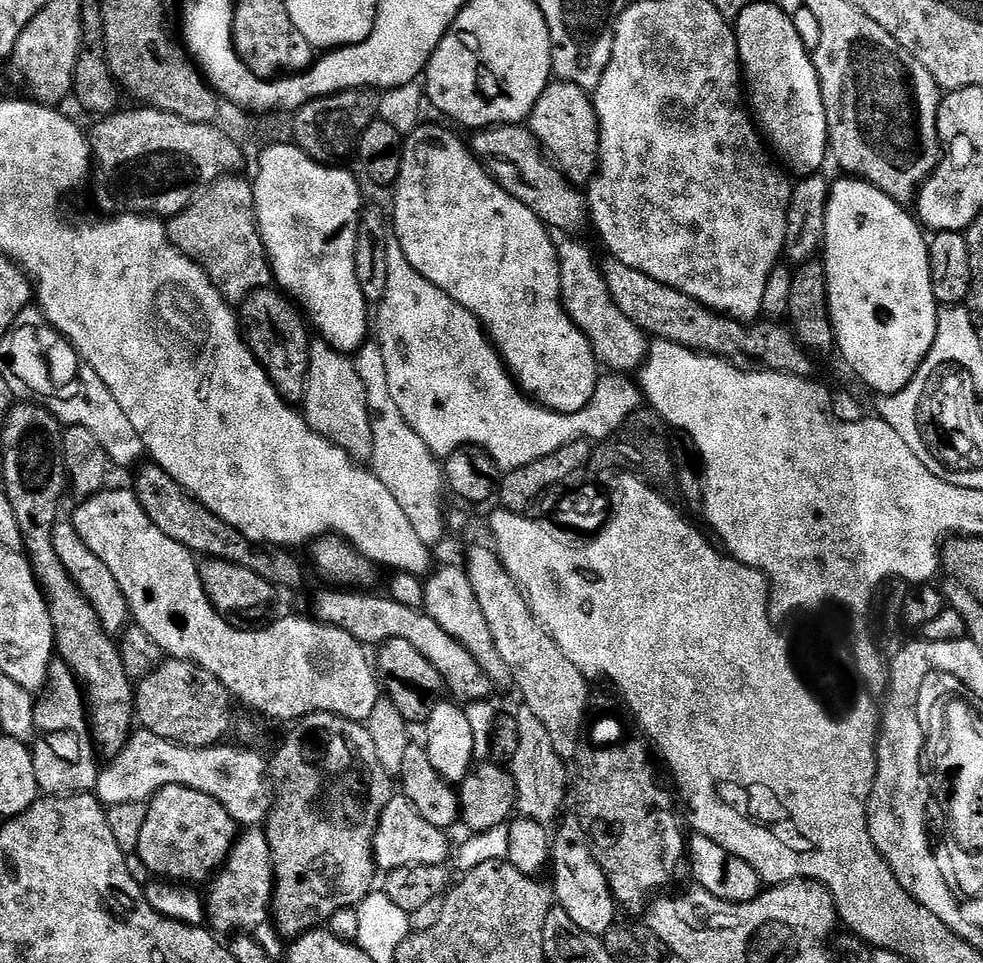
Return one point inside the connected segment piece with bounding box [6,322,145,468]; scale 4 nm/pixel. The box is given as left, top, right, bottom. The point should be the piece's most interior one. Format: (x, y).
(90, 404)

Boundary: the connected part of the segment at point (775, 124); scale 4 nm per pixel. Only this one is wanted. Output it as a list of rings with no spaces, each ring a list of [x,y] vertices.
[[[748,2],[740,11],[740,15],[735,17],[734,31],[742,76],[746,81],[747,95],[750,97],[750,111],[759,131],[766,137],[771,151],[779,157],[789,173],[797,172],[795,175],[800,178],[817,175],[821,171],[824,159],[827,161],[830,156],[826,106],[822,102],[820,79],[816,73],[813,53],[803,45],[802,38],[795,30],[793,17],[771,2]]]

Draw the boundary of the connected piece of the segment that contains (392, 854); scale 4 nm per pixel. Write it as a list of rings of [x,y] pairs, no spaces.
[[[402,794],[389,799],[380,816],[380,824],[376,828],[376,836],[372,840],[372,854],[376,858],[377,869],[385,873],[398,870],[400,867],[440,866],[448,859],[448,835],[443,828],[430,826],[426,818],[414,810],[414,806]]]

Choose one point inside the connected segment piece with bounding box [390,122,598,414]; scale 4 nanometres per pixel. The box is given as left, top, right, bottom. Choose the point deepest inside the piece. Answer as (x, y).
(466, 234)

